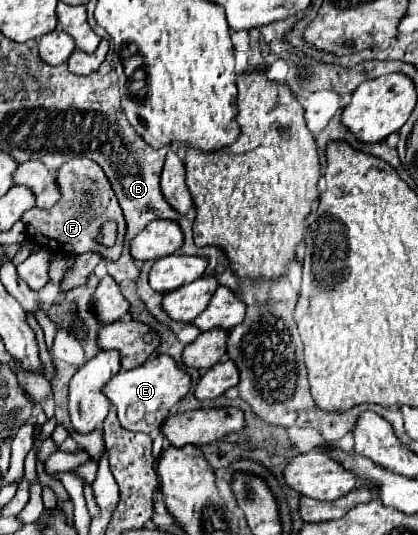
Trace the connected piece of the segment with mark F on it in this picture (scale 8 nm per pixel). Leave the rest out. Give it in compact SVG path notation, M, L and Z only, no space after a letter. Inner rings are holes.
M78 156L68 160L56 176L56 182L60 184L60 192L62 198L56 204L56 208L50 208L48 212L40 210L40 208L32 208L22 216L22 222L26 224L26 234L32 242L36 242L38 246L46 246L54 252L70 252L70 254L84 254L84 252L98 252L108 260L118 260L124 248L124 236L126 236L126 220L122 214L122 208L114 196L114 190L104 174L104 170L90 158L86 156ZM84 190L92 192L94 204L90 208L84 206L86 198L84 198ZM106 220L114 220L118 224L118 238L116 244L112 248L102 246L96 242L96 236L100 234L100 228Z

